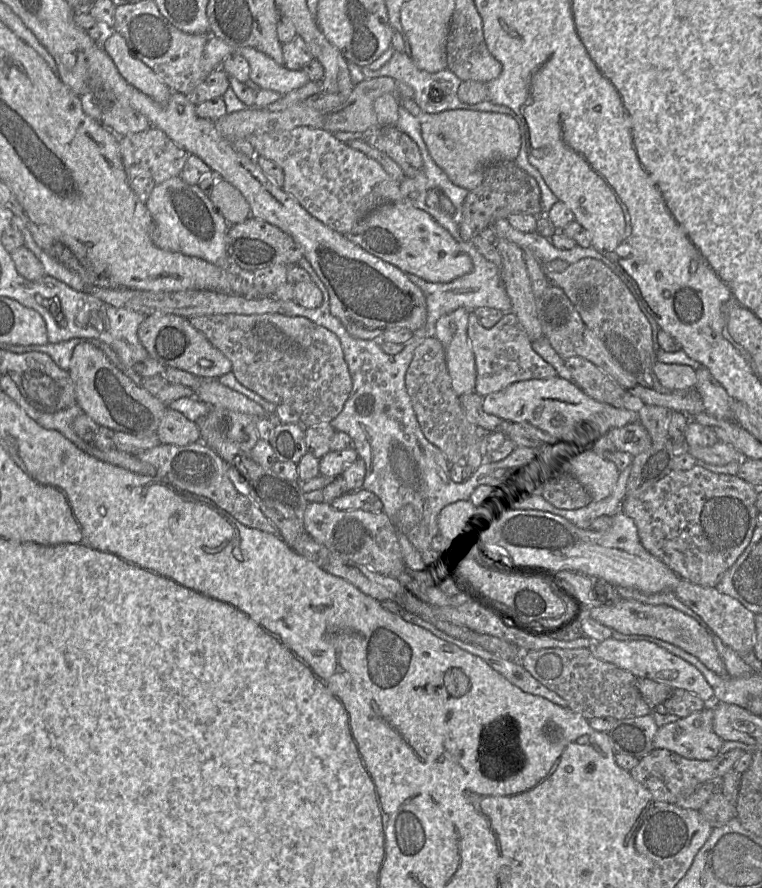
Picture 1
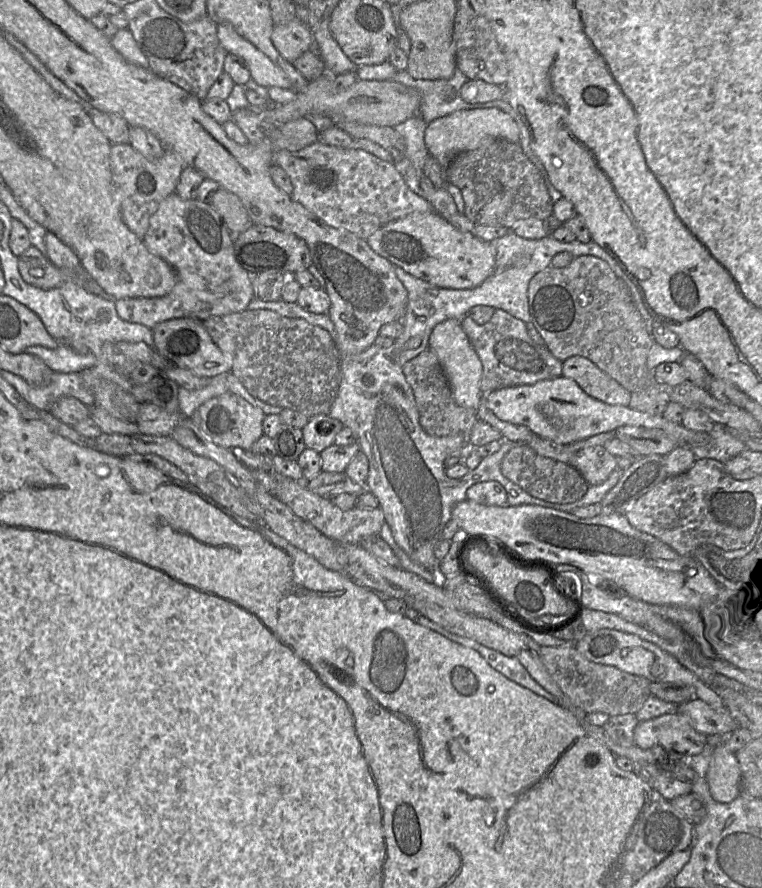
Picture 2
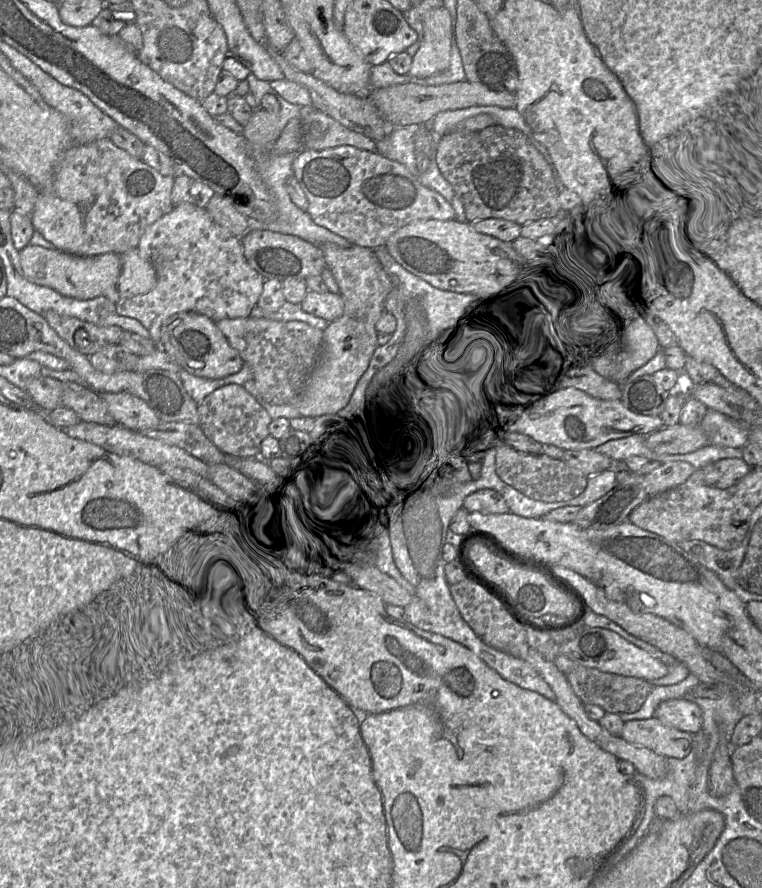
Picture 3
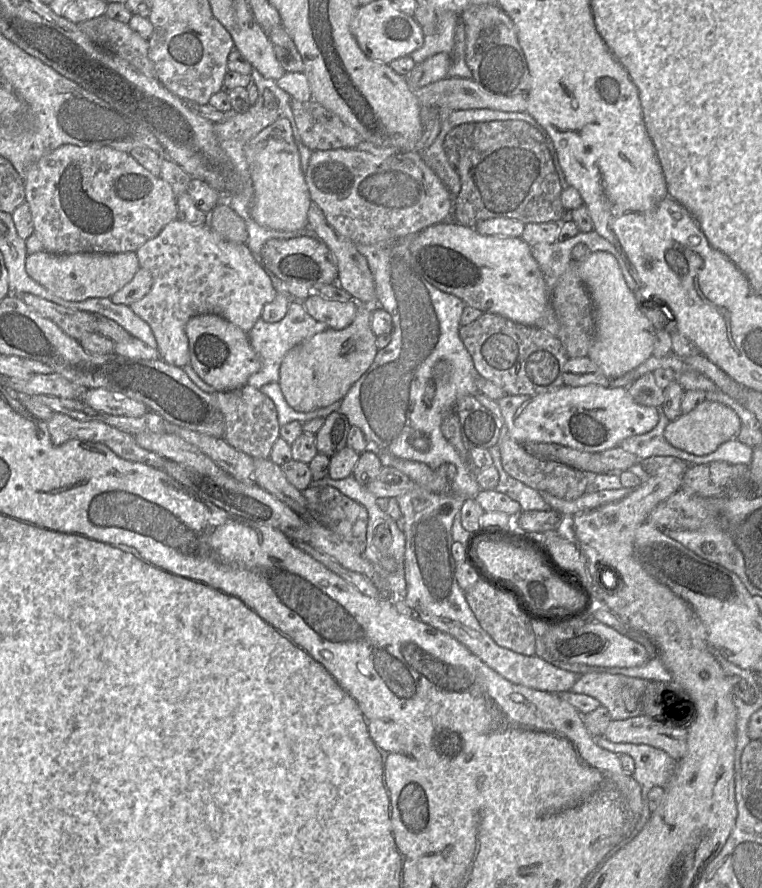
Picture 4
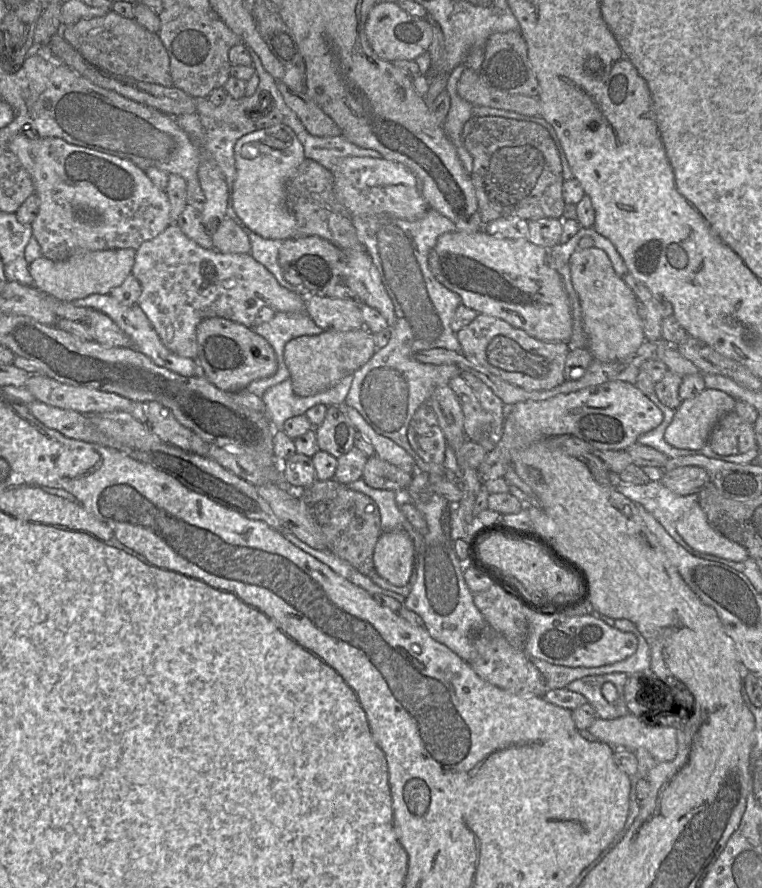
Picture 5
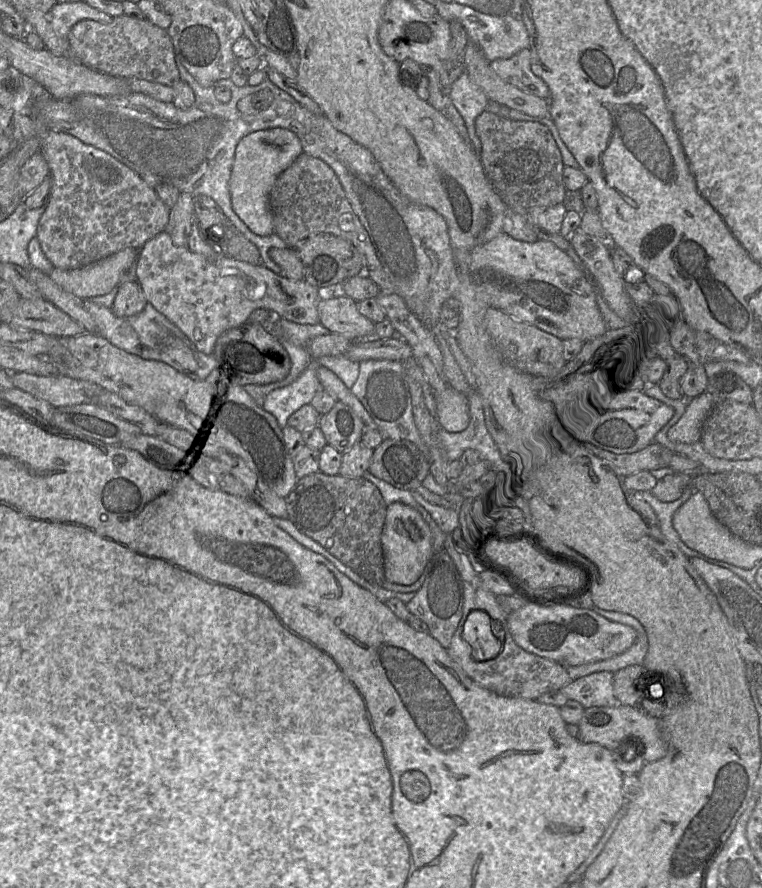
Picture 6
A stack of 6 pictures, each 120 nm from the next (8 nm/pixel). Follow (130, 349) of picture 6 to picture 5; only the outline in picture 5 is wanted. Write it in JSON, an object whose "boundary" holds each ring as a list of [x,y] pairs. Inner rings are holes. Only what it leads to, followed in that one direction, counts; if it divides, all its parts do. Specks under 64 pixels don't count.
{"boundary":[[[93,294],[71,303],[76,307],[87,307],[88,309],[101,311],[106,314],[130,337],[133,348],[149,357],[155,364],[186,377],[194,376],[198,372],[199,366],[195,360],[173,353],[162,343],[150,320],[139,305],[122,305],[110,294]]]}

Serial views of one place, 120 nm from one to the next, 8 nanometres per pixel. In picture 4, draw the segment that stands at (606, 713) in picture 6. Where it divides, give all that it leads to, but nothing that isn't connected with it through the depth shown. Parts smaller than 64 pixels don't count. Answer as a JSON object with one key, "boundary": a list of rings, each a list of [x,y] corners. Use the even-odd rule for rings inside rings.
{"boundary":[[[646,715],[611,720],[603,736],[615,743],[650,745],[676,761],[683,758],[687,751],[687,729],[667,727]]]}

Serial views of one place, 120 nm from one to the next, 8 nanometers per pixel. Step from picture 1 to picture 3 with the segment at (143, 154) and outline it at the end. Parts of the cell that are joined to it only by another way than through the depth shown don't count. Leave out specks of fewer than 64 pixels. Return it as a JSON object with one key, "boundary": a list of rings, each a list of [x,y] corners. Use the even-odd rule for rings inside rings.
{"boundary":[[[108,138],[82,145],[70,145],[60,157],[52,180],[39,190],[30,220],[55,249],[75,256],[96,256],[108,252],[123,254],[135,249],[145,230],[173,208],[171,192],[175,176],[160,172],[135,159]]]}

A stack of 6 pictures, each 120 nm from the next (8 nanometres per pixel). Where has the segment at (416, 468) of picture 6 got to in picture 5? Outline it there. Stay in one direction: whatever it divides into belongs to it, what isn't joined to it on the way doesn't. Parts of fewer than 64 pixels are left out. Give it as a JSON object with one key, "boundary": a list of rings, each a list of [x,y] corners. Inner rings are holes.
{"boundary":[[[374,455],[368,457],[361,479],[374,489],[400,491],[407,490],[414,474]]]}

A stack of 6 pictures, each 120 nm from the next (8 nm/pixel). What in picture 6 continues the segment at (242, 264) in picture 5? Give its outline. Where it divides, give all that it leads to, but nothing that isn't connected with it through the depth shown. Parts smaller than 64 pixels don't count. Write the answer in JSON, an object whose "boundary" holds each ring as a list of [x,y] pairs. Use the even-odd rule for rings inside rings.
{"boundary":[[[165,230],[138,249],[136,263],[137,282],[147,302],[175,324],[205,354],[212,354],[217,339],[227,330],[244,325],[256,309],[266,309],[279,320],[301,325],[320,324],[317,307],[324,293],[304,279],[290,280],[263,265],[252,265],[228,256],[210,261],[190,251],[188,247],[176,246]]]}

